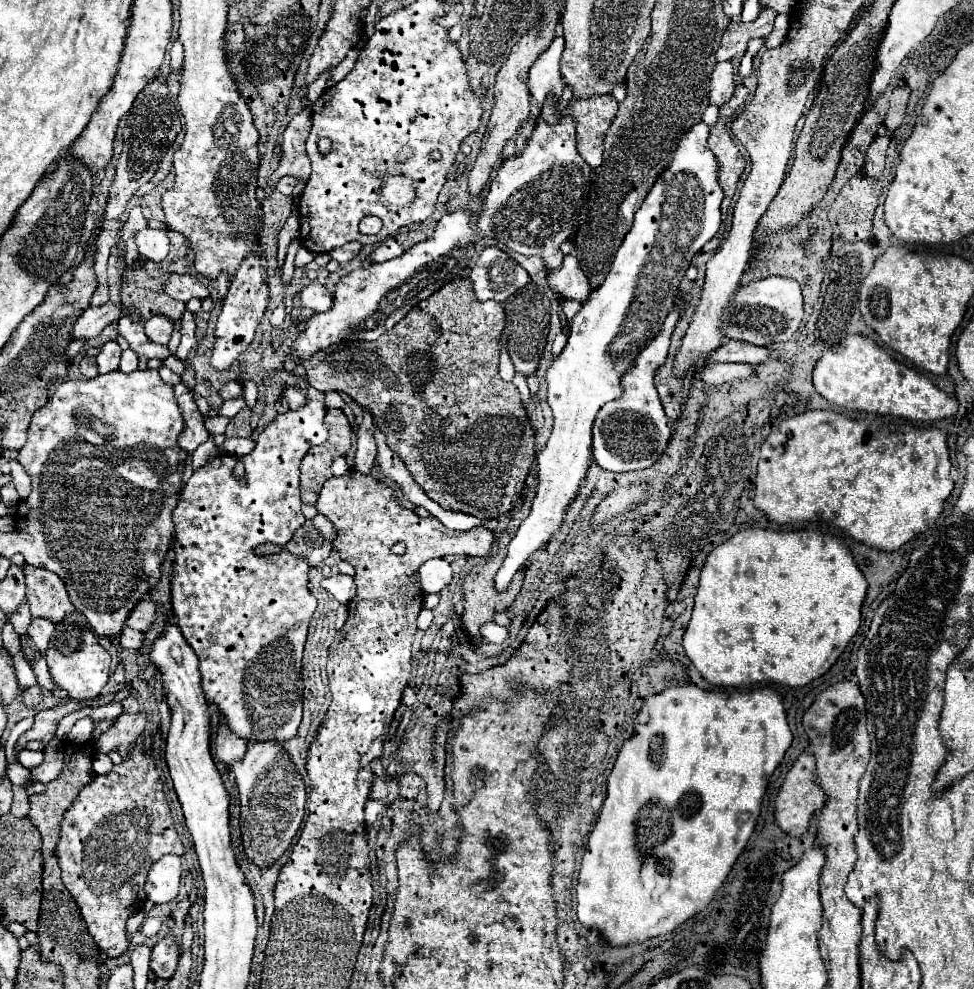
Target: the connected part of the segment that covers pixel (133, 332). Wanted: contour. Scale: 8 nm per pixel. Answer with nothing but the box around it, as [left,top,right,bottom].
[119,318,151,344]

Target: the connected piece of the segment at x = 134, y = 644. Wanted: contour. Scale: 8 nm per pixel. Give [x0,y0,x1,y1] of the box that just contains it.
[121,626,143,650]

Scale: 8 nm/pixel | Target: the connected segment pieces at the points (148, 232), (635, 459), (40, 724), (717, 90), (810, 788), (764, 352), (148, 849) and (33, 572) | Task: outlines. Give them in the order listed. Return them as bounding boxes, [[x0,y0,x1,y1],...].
[[137,228,169,262],[593,310,679,472],[15,699,81,756],[711,62,735,106],[775,752,825,836],[709,340,769,366],[57,744,183,958],[24,566,75,624]]

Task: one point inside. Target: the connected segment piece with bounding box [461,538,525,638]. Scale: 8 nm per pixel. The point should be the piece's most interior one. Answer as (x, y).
(481, 601)

